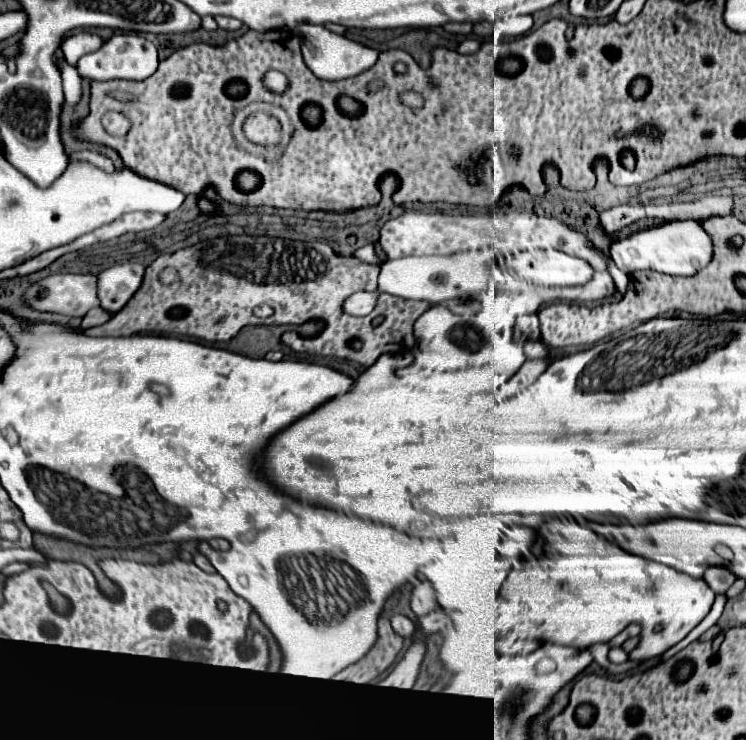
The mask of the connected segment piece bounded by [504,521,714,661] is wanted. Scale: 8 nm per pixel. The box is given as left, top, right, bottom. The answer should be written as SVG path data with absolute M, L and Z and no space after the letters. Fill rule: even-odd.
M578 521L554 523L554 535L562 535L562 539L566 539L566 551L562 551L562 555L566 555L570 571L566 571L566 591L558 591L562 599L554 603L550 623L538 623L536 603L526 603L524 627L504 627L504 635L514 641L536 639L530 643L528 653L540 646L538 641L588 649L594 643L610 641L626 625L640 623L640 641L629 654L629 659L648 660L662 655L684 639L708 615L714 603L714 591L710 591L702 579L688 577L668 565L632 555ZM654 625L662 625L662 629L656 631Z

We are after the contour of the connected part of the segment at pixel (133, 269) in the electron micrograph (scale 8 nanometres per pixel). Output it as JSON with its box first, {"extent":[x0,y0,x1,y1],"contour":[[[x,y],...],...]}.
{"extent":[98,263,144,313],"contour":[[[122,263],[112,269],[104,269],[98,275],[98,299],[102,309],[118,313],[128,299],[138,291],[144,277],[142,263]]]}

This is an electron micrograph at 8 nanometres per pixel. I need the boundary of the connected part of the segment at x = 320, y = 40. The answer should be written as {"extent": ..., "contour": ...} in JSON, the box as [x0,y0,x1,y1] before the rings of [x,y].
{"extent":[296,23,378,81],"contour":[[[303,23],[302,27],[296,29],[296,33],[302,35],[302,55],[304,55],[306,65],[310,67],[310,71],[316,77],[326,79],[326,81],[338,81],[338,79],[348,79],[348,77],[360,75],[362,71],[370,69],[378,59],[376,49],[356,43],[344,35],[336,35],[336,33],[328,31],[324,25]]]}

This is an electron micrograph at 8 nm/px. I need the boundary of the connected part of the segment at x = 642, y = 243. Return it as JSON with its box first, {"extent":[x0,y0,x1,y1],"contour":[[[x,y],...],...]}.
{"extent":[610,221,712,275],"contour":[[[668,221],[664,225],[638,231],[626,239],[612,243],[610,257],[627,275],[636,269],[652,269],[666,275],[694,275],[712,259],[712,241],[698,221]]]}

